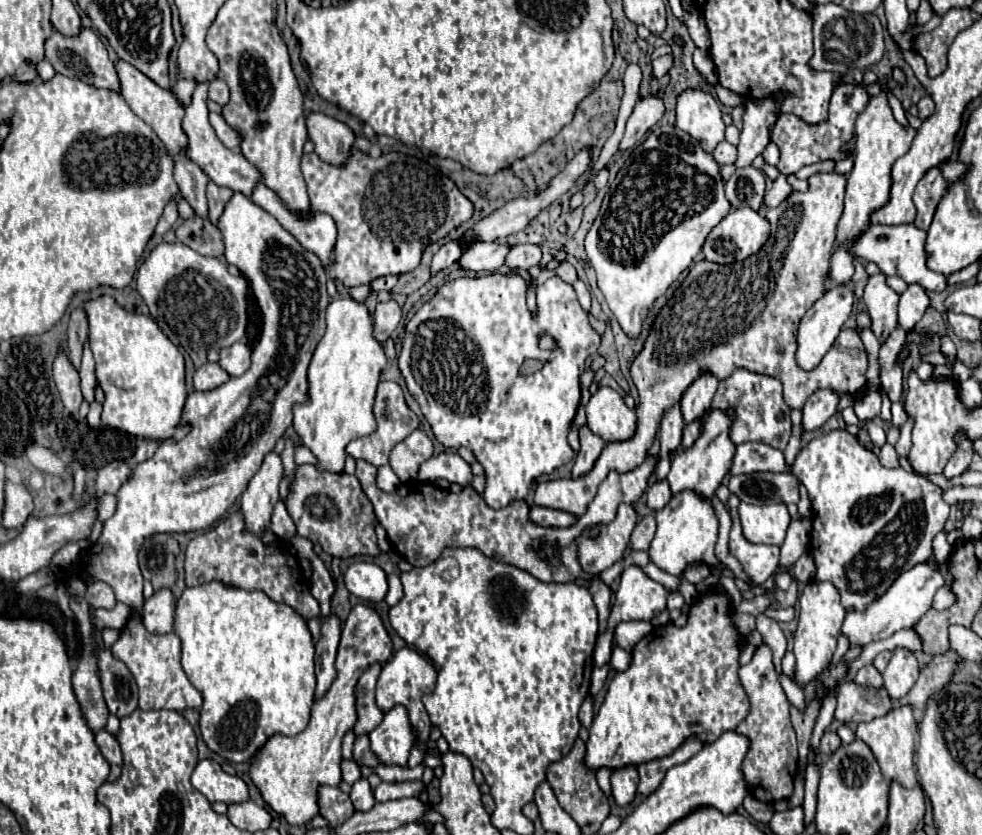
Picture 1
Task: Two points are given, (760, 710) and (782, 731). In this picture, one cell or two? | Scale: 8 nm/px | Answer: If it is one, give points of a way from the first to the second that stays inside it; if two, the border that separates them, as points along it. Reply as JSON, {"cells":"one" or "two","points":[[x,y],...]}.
{"cells":"one","points":[[772,720]]}

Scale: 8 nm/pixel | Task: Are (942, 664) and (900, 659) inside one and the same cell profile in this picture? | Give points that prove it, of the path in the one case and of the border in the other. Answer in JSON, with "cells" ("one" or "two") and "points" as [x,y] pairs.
{"cells":"two","points":[[893,701],[905,698],[911,692],[913,685],[915,685],[917,679],[919,678],[921,669]]}

